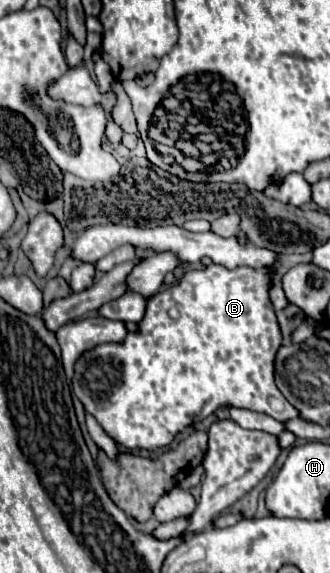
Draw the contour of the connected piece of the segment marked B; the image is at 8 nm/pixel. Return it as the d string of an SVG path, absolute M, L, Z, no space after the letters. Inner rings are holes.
M213 263L201 271L187 271L179 283L153 295L147 301L139 333L129 333L125 343L103 343L83 353L75 365L73 391L113 441L129 451L153 451L167 447L187 425L205 419L221 405L267 413L277 421L299 417L273 379L273 361L279 347L281 331L269 303L269 271L225 269Z

